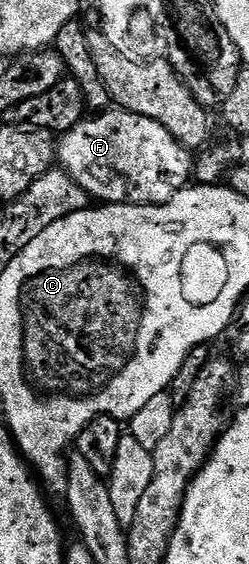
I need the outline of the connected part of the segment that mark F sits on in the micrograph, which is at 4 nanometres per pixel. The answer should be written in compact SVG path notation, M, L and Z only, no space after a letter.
M110 108L96 116L86 117L75 128L59 138L59 166L101 204L123 206L158 206L170 202L178 192L190 185L195 174L194 155L155 120L132 114L129 110Z

